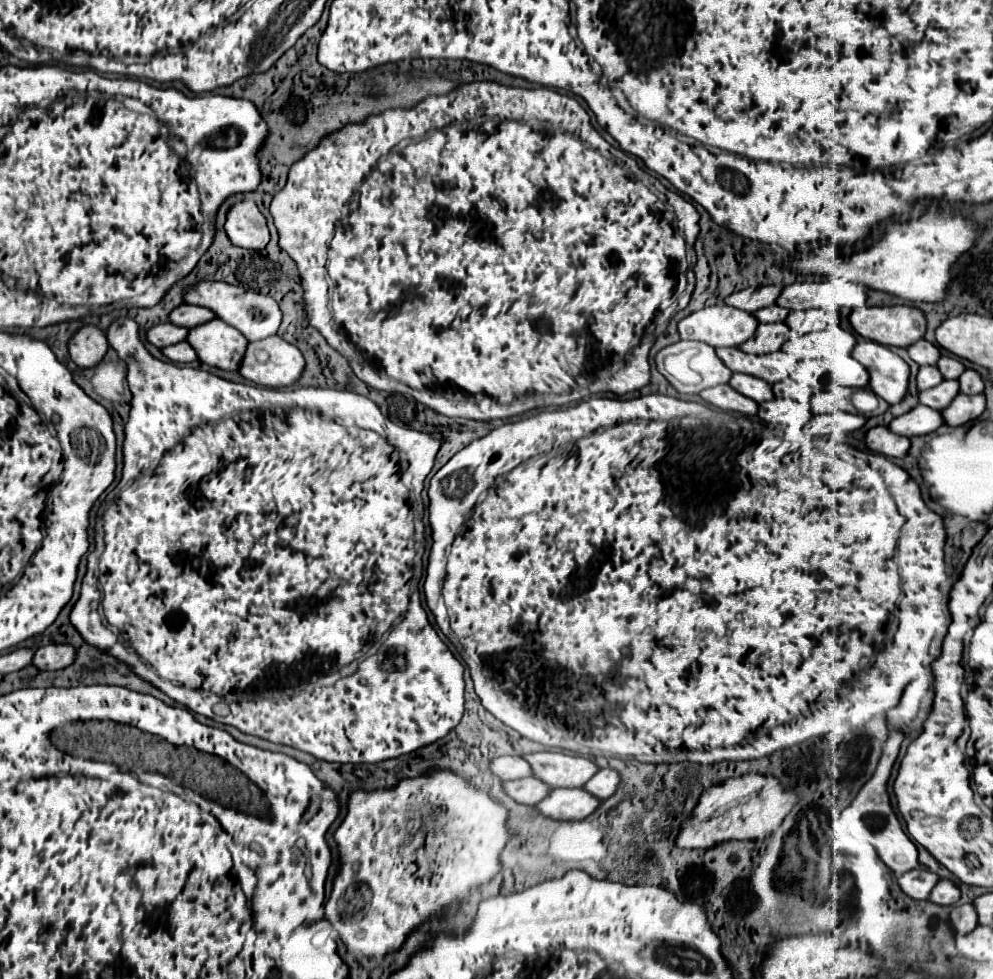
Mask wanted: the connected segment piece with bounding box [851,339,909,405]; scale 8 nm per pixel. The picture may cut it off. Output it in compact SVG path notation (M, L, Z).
M859 339L851 351L851 357L867 369L869 389L877 397L885 399L889 405L895 405L905 397L909 383L909 365L891 353L889 347Z

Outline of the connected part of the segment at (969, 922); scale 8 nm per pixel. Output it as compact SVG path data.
M971 903L953 907L949 919L951 919L951 927L953 927L953 931L957 935L967 935L977 925L977 913L973 913L973 905Z

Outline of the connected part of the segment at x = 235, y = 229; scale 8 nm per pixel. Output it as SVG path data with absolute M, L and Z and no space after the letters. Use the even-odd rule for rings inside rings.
M245 199L235 203L227 211L227 221L225 221L225 231L227 237L231 239L233 245L243 247L243 249L263 249L269 243L269 229L267 221L257 209L255 201Z

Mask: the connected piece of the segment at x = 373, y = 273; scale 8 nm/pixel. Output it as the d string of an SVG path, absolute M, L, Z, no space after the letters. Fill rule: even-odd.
M481 81L461 85L445 97L427 97L413 109L385 111L379 117L369 117L369 121L361 125L347 125L325 137L317 149L309 151L291 167L287 185L271 201L271 215L279 231L281 249L285 249L297 263L303 277L309 323L349 361L355 375L359 367L361 381L373 389L411 395L445 417L477 421L509 419L539 407L575 403L587 395L625 395L649 383L649 349L659 335L657 331L663 331L657 329L657 317L669 317L669 313L681 311L691 297L693 263L687 245L695 243L699 215L693 204L681 194L657 183L655 187L667 197L667 203L659 201L641 181L635 179L633 171L637 171L637 163L623 151L613 149L591 127L587 111L573 97L547 87L517 89ZM681 277L685 277L685 289L679 293Z

